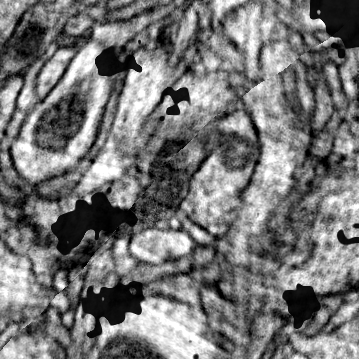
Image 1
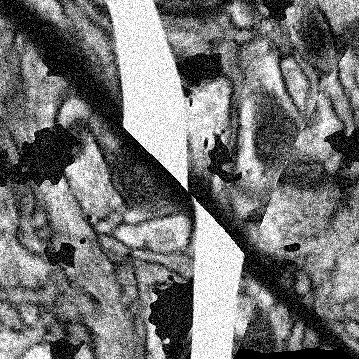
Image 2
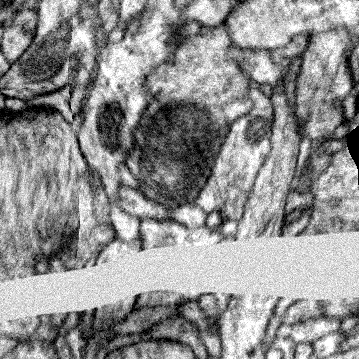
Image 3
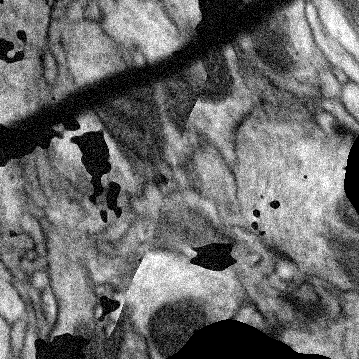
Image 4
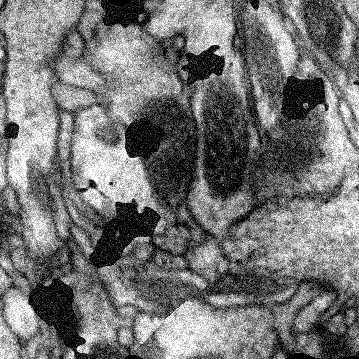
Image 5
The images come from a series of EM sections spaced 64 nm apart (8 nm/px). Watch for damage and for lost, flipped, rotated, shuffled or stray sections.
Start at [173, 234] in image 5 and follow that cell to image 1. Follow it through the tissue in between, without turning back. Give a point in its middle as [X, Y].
[122, 196]

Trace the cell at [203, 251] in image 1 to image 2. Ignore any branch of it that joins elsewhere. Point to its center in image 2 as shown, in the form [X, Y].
[117, 250]

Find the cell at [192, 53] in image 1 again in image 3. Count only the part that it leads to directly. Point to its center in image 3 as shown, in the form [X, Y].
[208, 10]

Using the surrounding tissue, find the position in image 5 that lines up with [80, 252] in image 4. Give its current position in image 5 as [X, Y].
[104, 274]

